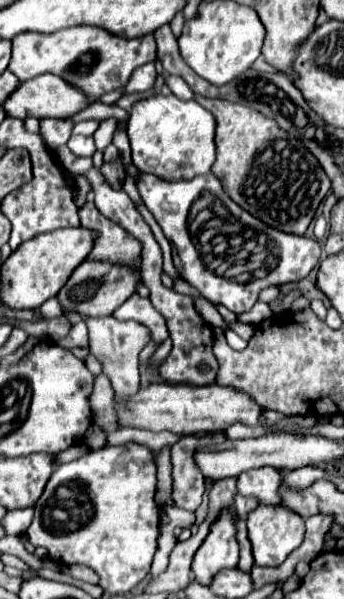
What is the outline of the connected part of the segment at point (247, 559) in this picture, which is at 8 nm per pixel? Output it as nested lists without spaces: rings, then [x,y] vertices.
[[[237,519],[237,529],[239,529],[237,531],[237,541],[239,541],[239,547],[241,547],[237,569],[249,573],[251,567],[253,567],[253,553],[251,553],[251,541],[247,537],[247,527],[245,527],[243,519]]]

